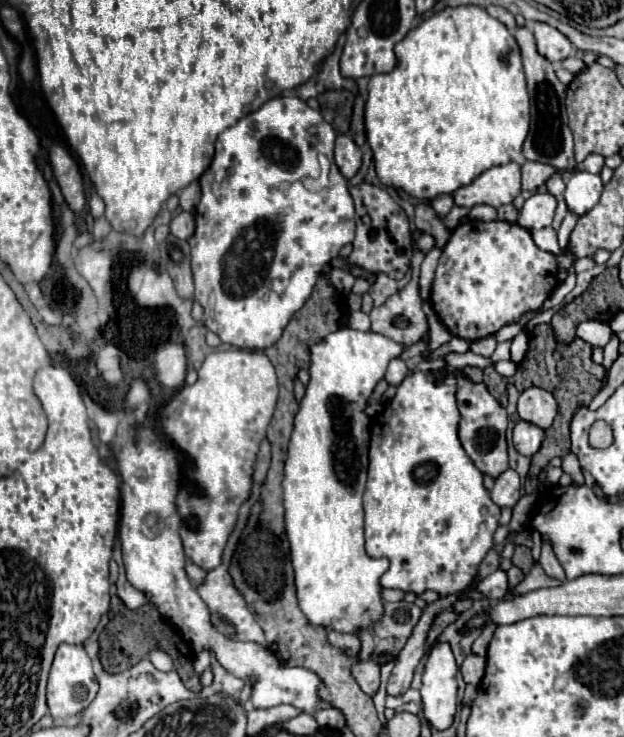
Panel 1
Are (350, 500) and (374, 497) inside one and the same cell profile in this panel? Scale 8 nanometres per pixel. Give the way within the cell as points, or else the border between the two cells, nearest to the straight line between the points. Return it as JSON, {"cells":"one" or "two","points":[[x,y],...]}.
{"cells":"two","points":[[371,424],[368,478],[362,499],[364,504],[364,537],[365,548],[369,556],[373,558],[387,557],[389,559],[389,570],[381,577]]}

